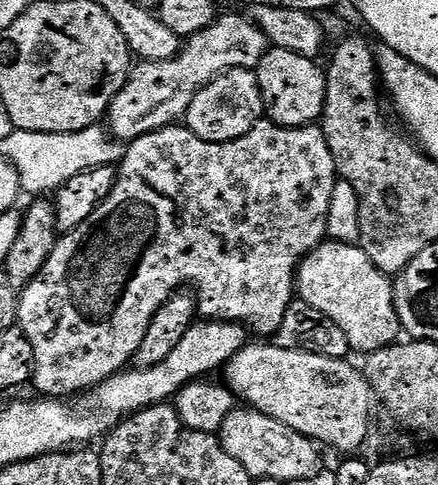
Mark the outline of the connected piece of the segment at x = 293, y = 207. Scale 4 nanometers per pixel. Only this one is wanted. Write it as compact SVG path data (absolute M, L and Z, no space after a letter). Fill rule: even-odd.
M263 120L258 125L252 128L252 132L248 132L244 136L240 136L236 140L231 142L209 142L208 140L200 140L200 136L196 136L182 124L175 124L173 126L166 126L162 130L157 130L151 134L145 134L139 138L134 139L126 146L126 154L123 156L120 163L120 173L114 190L108 197L106 197L101 204L99 204L94 211L92 216L88 216L88 220L84 220L84 224L80 224L75 230L63 233L59 237L58 243L54 246L52 256L48 256L48 260L44 264L44 268L40 268L40 272L36 277L33 278L28 285L26 285L25 293L39 294L39 298L34 298L30 303L25 303L24 306L24 329L28 340L32 340L32 348L36 352L36 364L34 365L34 377L32 379L32 386L38 389L37 393L45 397L57 397L66 398L69 397L70 393L79 394L85 393L90 389L98 386L106 378L110 378L111 375L117 373L118 368L125 367L134 357L136 349L139 348L140 342L144 340L144 332L148 332L148 324L152 324L152 316L156 316L156 312L160 307L167 302L167 300L174 294L179 293L183 288L191 282L195 286L193 289L196 291L196 297L203 307L206 306L238 306L238 314L236 314L237 321L243 324L251 324L254 322L254 326L259 330L259 335L262 336L274 336L277 335L278 329L280 328L282 321L284 320L290 307L296 298L296 279L298 277L298 266L301 265L302 259L307 254L311 254L318 246L321 246L324 239L327 237L328 231L326 225L328 224L328 212L330 211L330 205L332 204L332 192L336 188L336 184L340 180L338 172L338 165L336 160L332 156L332 148L328 146L328 140L324 136L321 125L311 124L308 126L278 126L275 122L269 120Z

